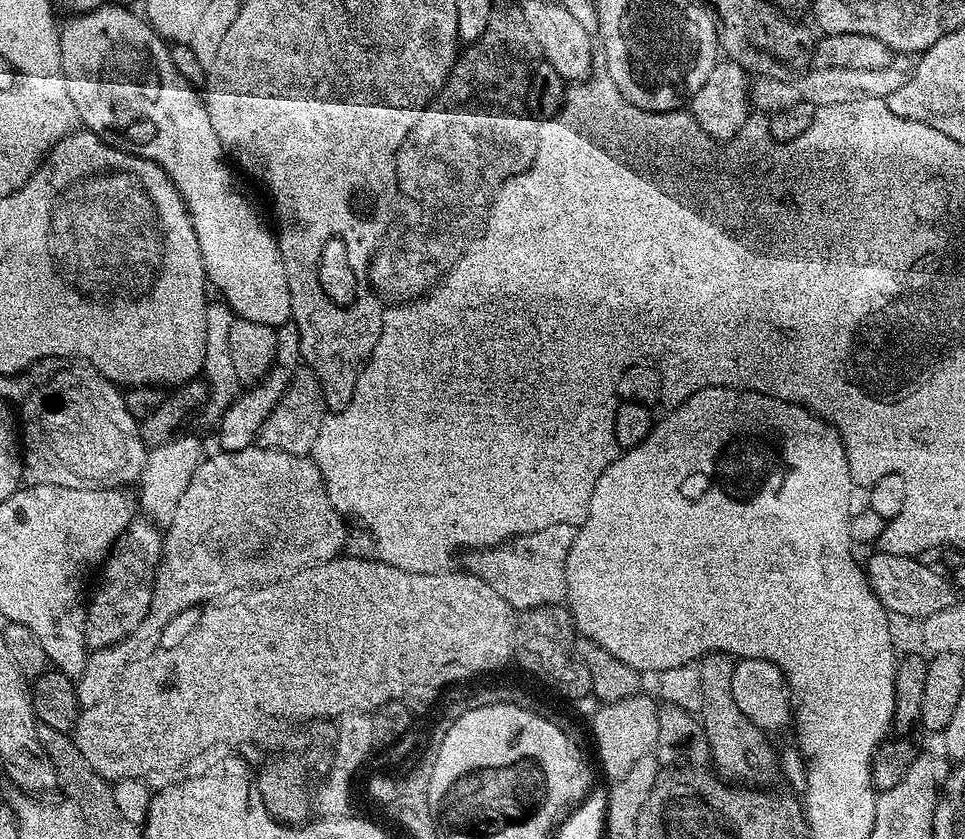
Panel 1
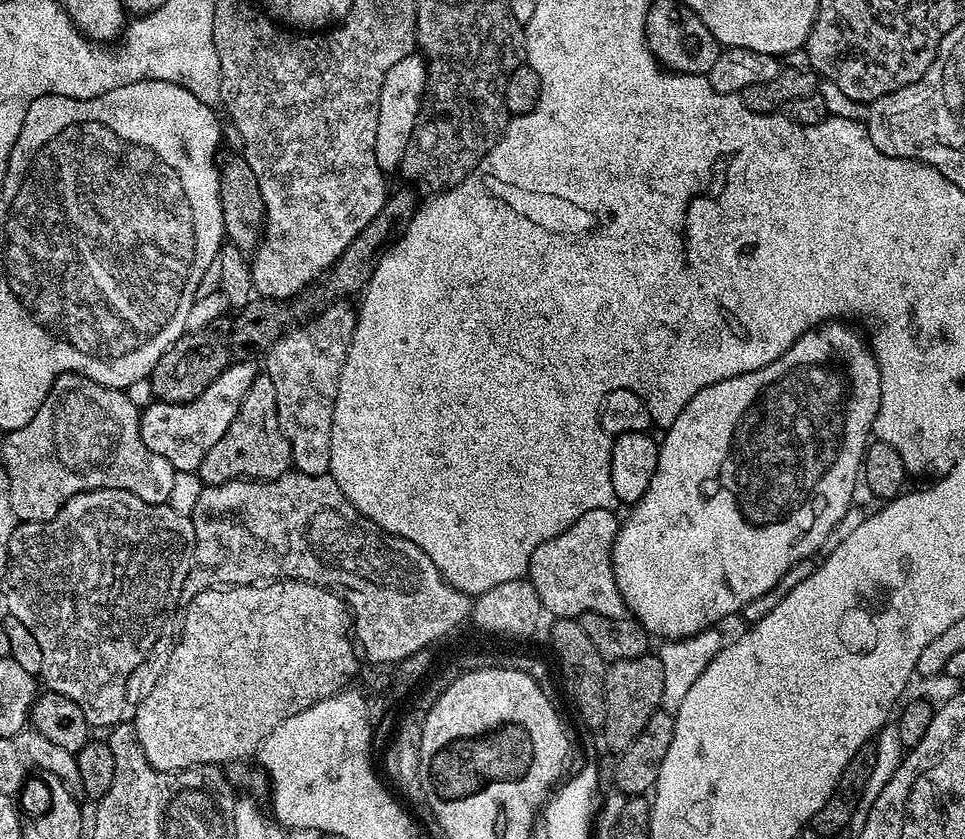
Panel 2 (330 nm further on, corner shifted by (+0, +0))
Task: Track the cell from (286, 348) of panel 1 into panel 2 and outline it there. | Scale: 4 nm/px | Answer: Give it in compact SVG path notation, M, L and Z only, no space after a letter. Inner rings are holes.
M240 358L235 362L229 363L226 370L222 370L222 374L218 374L218 378L214 378L214 382L210 382L210 386L206 386L206 390L202 390L202 394L198 394L198 398L194 398L185 404L161 404L152 402L147 405L140 413L140 437L146 447L154 454L165 456L170 462L170 466L174 466L177 472L196 472L199 469L202 458L206 458L214 445L217 444L218 438L222 438L222 434L226 434L226 426L230 426L230 422L234 422L234 414L238 414L238 406L242 406L242 398L246 398L246 390L250 390L250 386L258 375L255 359Z

